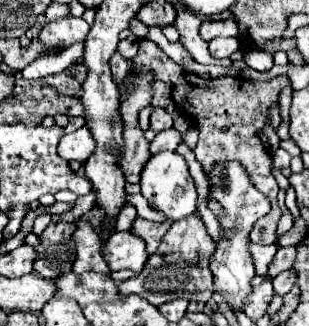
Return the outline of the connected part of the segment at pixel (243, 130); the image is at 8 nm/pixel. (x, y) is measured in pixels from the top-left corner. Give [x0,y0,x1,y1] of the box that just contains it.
[131,40,289,244]

